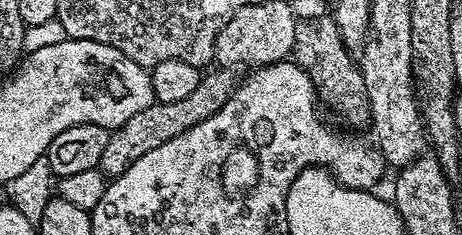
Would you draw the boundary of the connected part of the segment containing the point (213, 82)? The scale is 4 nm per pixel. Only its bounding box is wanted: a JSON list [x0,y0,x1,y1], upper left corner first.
[98,66,238,178]

